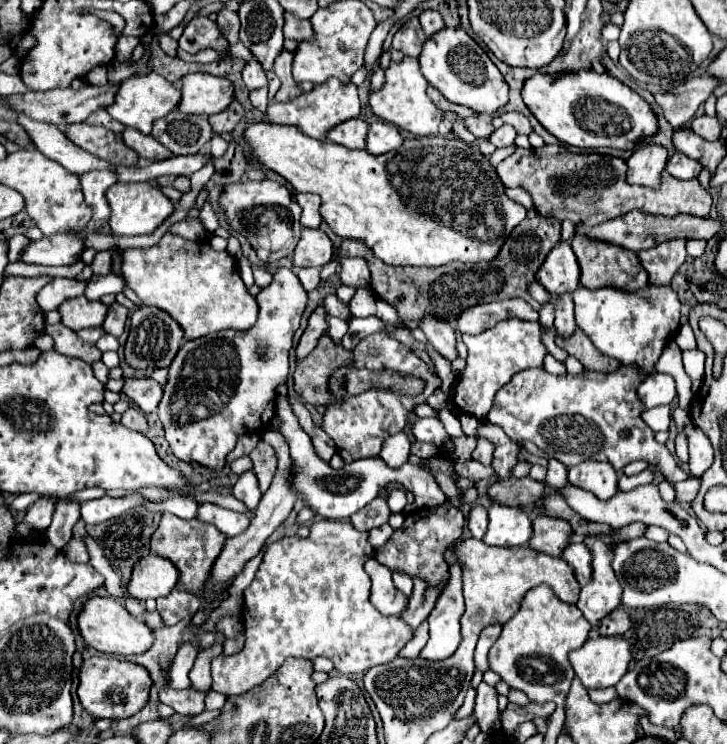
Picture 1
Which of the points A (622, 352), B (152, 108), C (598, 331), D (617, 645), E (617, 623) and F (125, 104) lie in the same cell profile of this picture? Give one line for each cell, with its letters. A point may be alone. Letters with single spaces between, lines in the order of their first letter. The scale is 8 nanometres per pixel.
A C
B F
D
E

